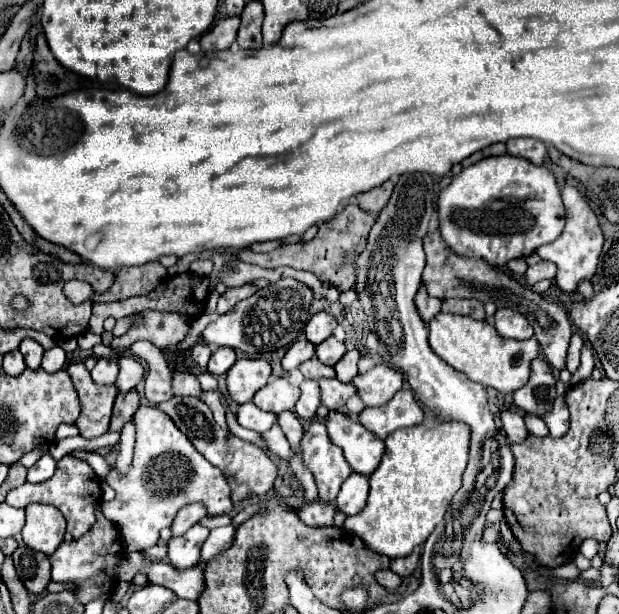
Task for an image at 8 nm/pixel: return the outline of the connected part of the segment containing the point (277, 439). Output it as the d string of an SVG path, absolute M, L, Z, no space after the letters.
M276 424L276 428L270 428L268 432L264 432L262 436L266 438L266 442L268 442L270 450L272 450L274 454L278 454L280 458L286 458L286 460L290 460L290 458L294 456L294 452L292 452L292 446L288 444L288 438L284 436L284 432L280 430L280 426L278 426L278 424Z

